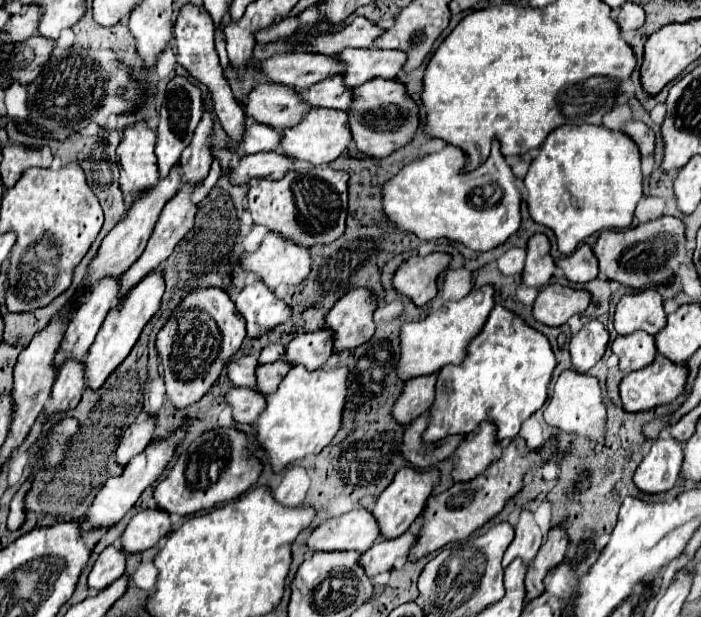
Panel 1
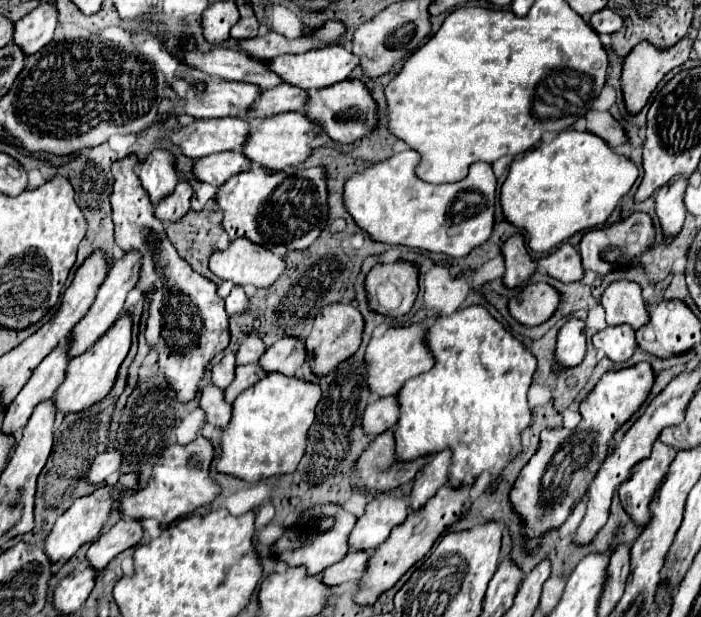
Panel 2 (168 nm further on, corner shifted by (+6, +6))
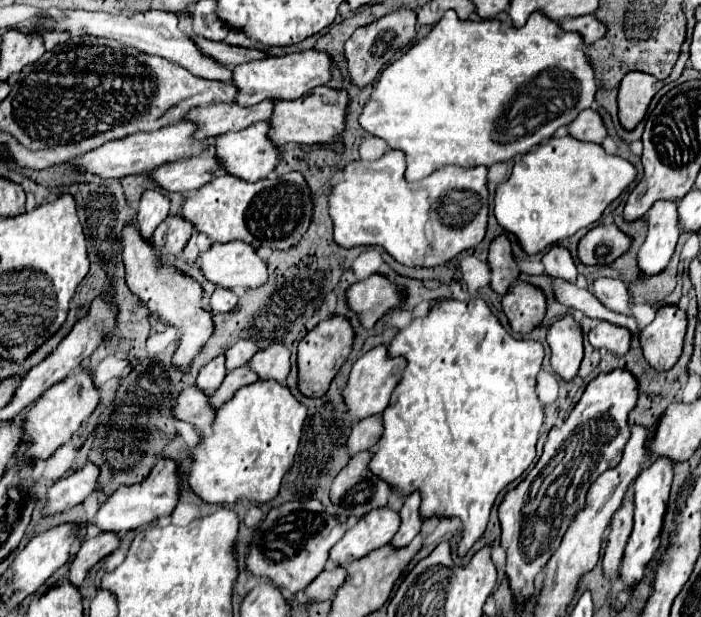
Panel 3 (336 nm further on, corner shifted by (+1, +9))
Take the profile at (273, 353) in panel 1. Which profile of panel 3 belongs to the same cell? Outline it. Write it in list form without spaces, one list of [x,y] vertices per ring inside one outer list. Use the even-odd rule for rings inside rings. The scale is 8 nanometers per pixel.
[[[241,339],[241,341],[237,341],[237,343],[235,343],[231,349],[227,349],[227,353],[225,353],[225,367],[227,367],[227,371],[237,369],[237,367],[243,367],[255,353],[257,353],[255,341],[251,341],[251,339]]]

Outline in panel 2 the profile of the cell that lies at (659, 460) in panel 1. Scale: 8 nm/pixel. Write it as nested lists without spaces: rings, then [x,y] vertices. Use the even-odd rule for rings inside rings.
[[[656,440],[652,446],[652,454],[640,460],[640,464],[634,464],[630,478],[624,480],[624,484],[620,486],[618,494],[622,506],[638,524],[648,522],[648,504],[654,492],[660,488],[674,456],[676,456],[674,448]]]

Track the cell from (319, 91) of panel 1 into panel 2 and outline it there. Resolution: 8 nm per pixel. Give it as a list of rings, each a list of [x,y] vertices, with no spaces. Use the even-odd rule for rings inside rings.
[[[280,84],[272,90],[262,90],[260,100],[256,100],[254,110],[246,116],[246,120],[266,118],[282,112],[300,112],[308,104],[308,92],[296,88],[292,84]]]

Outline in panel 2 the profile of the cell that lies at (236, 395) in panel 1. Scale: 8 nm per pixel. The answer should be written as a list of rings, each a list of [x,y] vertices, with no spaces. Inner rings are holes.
[[[214,384],[200,390],[200,408],[206,410],[208,422],[220,428],[226,428],[232,418],[232,404],[224,400],[224,390],[216,388]]]

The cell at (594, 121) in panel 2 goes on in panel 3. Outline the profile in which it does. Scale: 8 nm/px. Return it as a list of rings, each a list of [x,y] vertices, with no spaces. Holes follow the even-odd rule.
[[[593,109],[581,111],[577,115],[577,119],[567,125],[567,131],[569,131],[571,137],[575,137],[579,141],[597,143],[597,145],[601,145],[603,139],[607,137],[607,129],[605,129],[599,113],[593,111]]]

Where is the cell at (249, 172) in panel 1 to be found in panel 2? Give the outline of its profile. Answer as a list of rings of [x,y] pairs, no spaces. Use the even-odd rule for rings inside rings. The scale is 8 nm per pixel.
[[[228,150],[228,152],[220,152],[220,154],[212,154],[196,160],[194,176],[202,182],[208,182],[220,188],[220,184],[224,184],[226,180],[230,180],[232,176],[248,168],[250,168],[250,160],[242,152]]]

